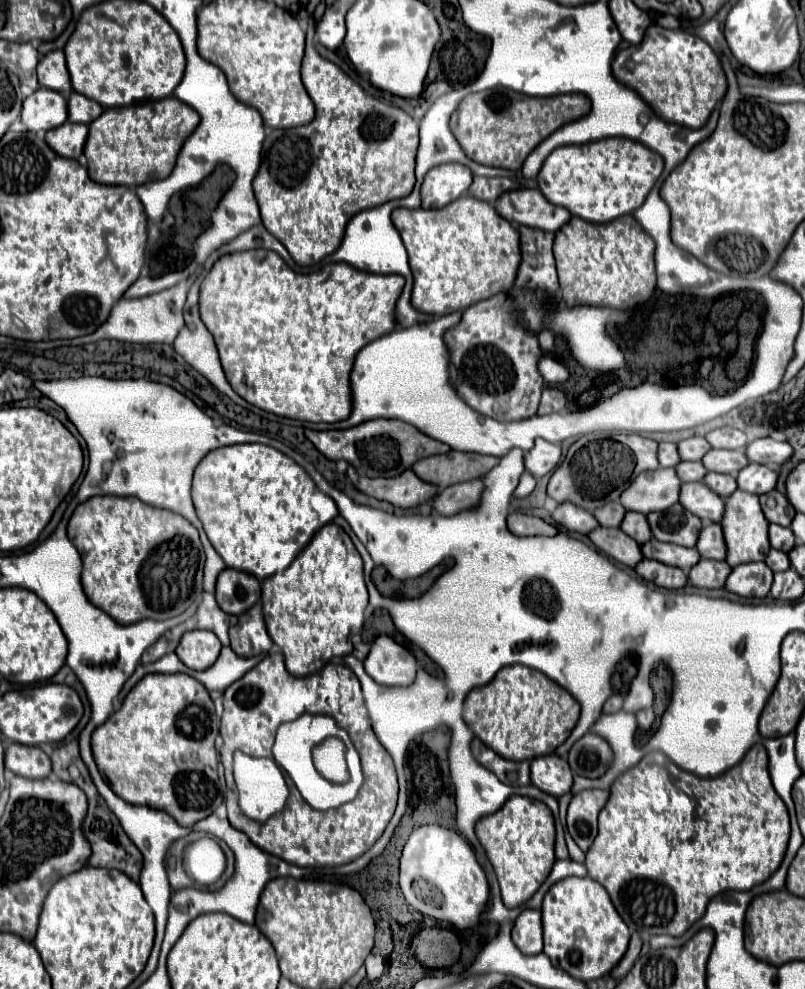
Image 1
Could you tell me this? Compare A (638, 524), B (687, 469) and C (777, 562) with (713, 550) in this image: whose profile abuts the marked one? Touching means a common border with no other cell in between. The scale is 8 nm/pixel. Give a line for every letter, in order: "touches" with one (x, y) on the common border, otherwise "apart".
A: apart
B: apart
C: apart

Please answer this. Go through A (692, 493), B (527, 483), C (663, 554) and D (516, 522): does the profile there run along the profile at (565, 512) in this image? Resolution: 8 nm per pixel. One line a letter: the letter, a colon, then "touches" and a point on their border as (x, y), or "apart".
A: apart
B: apart
C: apart
D: touches (555, 524)

